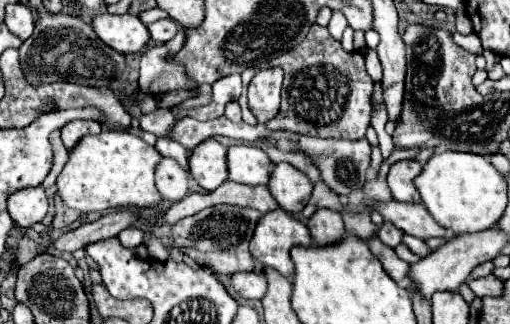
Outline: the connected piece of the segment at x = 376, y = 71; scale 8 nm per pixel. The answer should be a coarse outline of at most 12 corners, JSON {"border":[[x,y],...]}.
{"border":[[375,49],[368,50],[365,66],[374,82],[381,81],[383,69]]}

